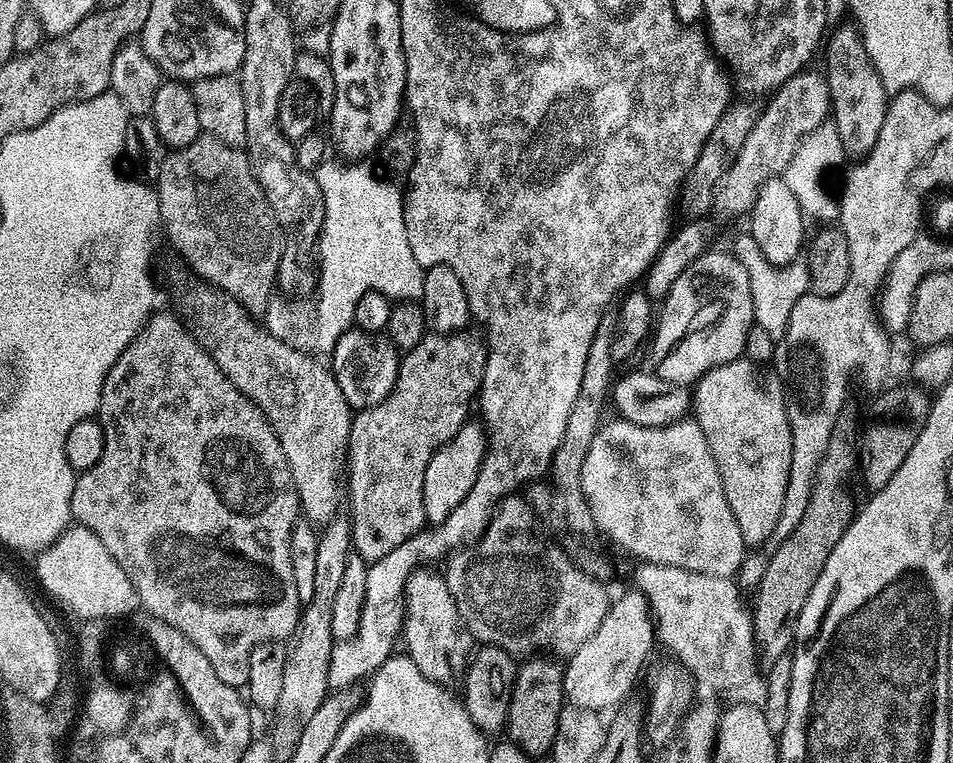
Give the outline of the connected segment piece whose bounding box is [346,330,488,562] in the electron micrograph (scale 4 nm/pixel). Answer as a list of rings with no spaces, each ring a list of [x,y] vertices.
[[[465,330],[463,332],[429,331],[422,338],[422,342],[418,342],[418,346],[414,346],[414,350],[403,353],[400,369],[396,375],[396,381],[388,397],[382,402],[378,402],[378,406],[359,409],[352,417],[346,447],[346,512],[352,521],[352,546],[355,555],[361,556],[363,560],[371,562],[378,558],[386,558],[386,554],[390,554],[390,550],[396,549],[397,546],[402,546],[402,542],[406,542],[406,538],[418,534],[420,529],[425,527],[426,510],[424,509],[424,499],[422,498],[422,486],[426,478],[426,466],[430,466],[430,458],[434,458],[436,451],[446,442],[450,442],[450,438],[454,438],[454,434],[458,434],[460,427],[469,419],[468,407],[470,407],[471,404],[473,407],[474,401],[477,399],[480,391],[480,384],[484,381],[486,358],[488,357],[488,341],[479,331],[476,331],[477,333],[472,331],[473,330]]]

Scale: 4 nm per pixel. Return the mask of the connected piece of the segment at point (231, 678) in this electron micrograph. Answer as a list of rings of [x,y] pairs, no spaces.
[[[168,310],[153,312],[134,342],[130,342],[130,346],[122,350],[118,362],[110,366],[110,374],[106,374],[106,382],[102,386],[98,413],[106,446],[102,446],[102,458],[98,458],[98,466],[90,466],[90,470],[79,473],[76,477],[72,495],[72,520],[79,527],[98,534],[98,542],[102,542],[102,546],[110,550],[114,562],[122,566],[122,574],[130,578],[139,607],[144,608],[147,615],[162,618],[162,622],[174,626],[174,630],[182,630],[182,634],[186,634],[186,638],[190,638],[190,642],[194,642],[194,646],[198,646],[198,650],[202,650],[202,654],[210,658],[214,674],[218,674],[218,678],[222,678],[226,686],[240,690],[248,683],[250,650],[254,650],[254,646],[262,642],[287,641],[300,620],[302,603],[298,598],[290,560],[291,532],[301,515],[300,499],[288,469],[286,454],[282,454],[282,446],[270,422],[260,412],[260,408],[241,394],[238,387],[222,374],[214,358],[188,328],[188,332],[184,329],[185,321],[177,316],[171,316]]]

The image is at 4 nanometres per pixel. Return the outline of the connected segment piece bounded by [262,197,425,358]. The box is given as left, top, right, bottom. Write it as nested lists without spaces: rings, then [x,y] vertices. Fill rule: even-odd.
[[[403,197],[398,200],[328,200],[318,241],[314,299],[311,302],[273,299],[262,320],[267,330],[282,342],[316,358],[324,358],[332,353],[342,333],[353,327],[354,306],[358,306],[362,294],[381,292],[393,302],[419,301],[424,273],[418,258],[410,254]]]

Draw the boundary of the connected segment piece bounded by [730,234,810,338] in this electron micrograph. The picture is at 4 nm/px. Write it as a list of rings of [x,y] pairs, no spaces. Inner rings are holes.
[[[744,234],[730,245],[736,260],[742,262],[746,269],[746,278],[750,278],[750,294],[754,302],[753,321],[766,334],[774,337],[780,335],[786,330],[786,322],[790,322],[790,310],[794,310],[794,302],[798,298],[809,295],[810,285],[808,282],[808,265],[803,259],[797,258],[790,264],[772,264],[758,250],[758,242],[754,242],[751,234]]]

